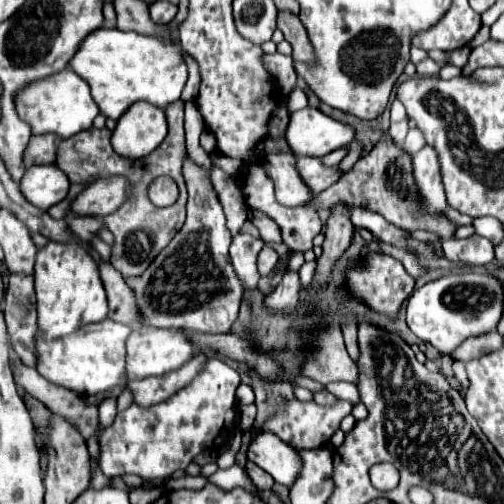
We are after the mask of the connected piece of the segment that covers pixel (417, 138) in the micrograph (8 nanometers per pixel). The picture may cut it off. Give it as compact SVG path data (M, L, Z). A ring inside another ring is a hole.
M411 129L409 135L407 135L407 139L405 139L405 143L403 143L403 151L405 151L407 155L413 155L413 153L417 153L423 145L425 145L425 143L423 143L423 135L421 135L417 129Z

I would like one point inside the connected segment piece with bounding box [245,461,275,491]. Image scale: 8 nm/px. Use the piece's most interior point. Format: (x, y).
(262, 481)

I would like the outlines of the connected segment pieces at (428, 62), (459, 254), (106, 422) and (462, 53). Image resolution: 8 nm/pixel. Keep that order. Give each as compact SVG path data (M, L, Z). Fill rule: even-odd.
M425 59L425 63L417 65L417 75L435 77L435 75L439 75L439 65L433 59Z
M471 235L467 239L447 239L441 243L443 253L447 253L447 259L459 259L463 263L475 263L475 265L489 265L495 259L495 247L489 239Z
M105 399L101 405L99 405L99 427L101 429L107 429L113 419L117 415L117 409L115 409L115 399Z
M468 46L461 47L461 49L455 49L453 51L447 51L447 58L449 64L462 68L468 61L471 49Z

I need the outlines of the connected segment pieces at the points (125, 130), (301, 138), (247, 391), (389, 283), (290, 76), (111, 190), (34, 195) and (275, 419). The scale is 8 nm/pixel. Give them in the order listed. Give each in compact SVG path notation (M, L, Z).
M135 103L135 107L131 107L131 111L117 121L111 143L119 155L141 159L153 153L165 137L165 111L151 107L151 103Z
M305 107L291 115L285 137L295 155L325 157L327 153L349 145L355 139L355 129L335 121L319 109Z
M241 383L236 390L236 402L238 405L245 405L253 403L255 395L249 385Z
M385 253L369 255L369 259L361 267L347 267L347 275L349 275L349 283L347 283L349 291L361 297L375 311L385 315L397 315L401 303L411 295L415 287L415 279L405 271L403 263Z
M281 53L265 55L265 57L263 57L263 63L265 63L267 71L273 75L275 87L277 87L283 95L289 95L289 93L297 87L297 75L295 75L293 59L291 59L291 57L285 57L285 55L281 55Z
M99 179L81 191L69 207L69 213L75 217L105 217L123 203L127 197L127 181L125 179Z
M57 165L29 167L19 183L25 199L43 211L61 203L69 195L69 185L67 175Z
M291 399L283 405L279 405L277 413L271 415L263 425L261 431L269 431L273 435L279 435L285 443L293 445L295 449L317 449L329 441L329 437L339 429L339 423L345 415L352 410L352 403L338 399L331 405L313 405L313 401L299 401Z

